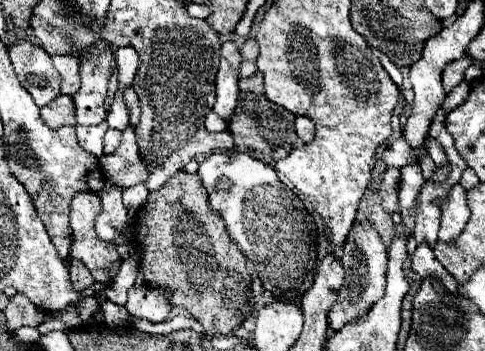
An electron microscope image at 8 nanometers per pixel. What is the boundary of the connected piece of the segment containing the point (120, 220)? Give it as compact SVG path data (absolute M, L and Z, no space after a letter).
M110 189L100 191L102 199L102 213L98 215L96 221L96 233L100 239L116 239L116 243L130 243L128 237L120 237L118 229L126 227L126 207L122 203L122 189Z

